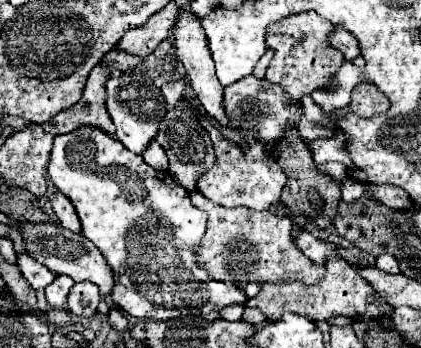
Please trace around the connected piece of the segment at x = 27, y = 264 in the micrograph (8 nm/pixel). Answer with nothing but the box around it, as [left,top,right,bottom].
[17,254,55,290]

